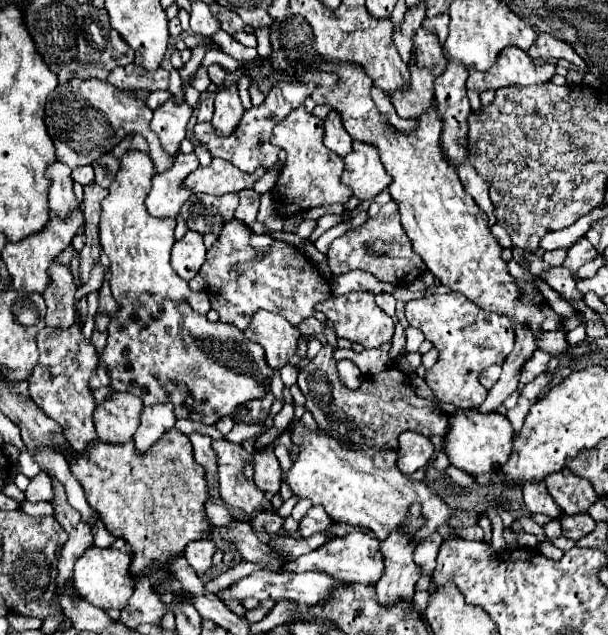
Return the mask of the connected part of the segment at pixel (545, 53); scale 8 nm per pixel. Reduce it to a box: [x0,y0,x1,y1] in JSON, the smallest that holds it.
[527,33,589,73]

